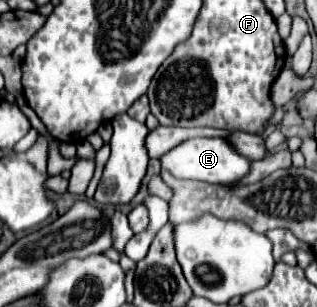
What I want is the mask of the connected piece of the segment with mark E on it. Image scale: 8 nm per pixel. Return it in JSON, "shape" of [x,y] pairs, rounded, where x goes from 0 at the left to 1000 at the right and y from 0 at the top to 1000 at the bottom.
{"shape":[[[596,453],[508,511],[508,544],[558,583],[609,583],[691,603],[741,603],[792,557],[792,518],[767,511],[716,453]]]}

